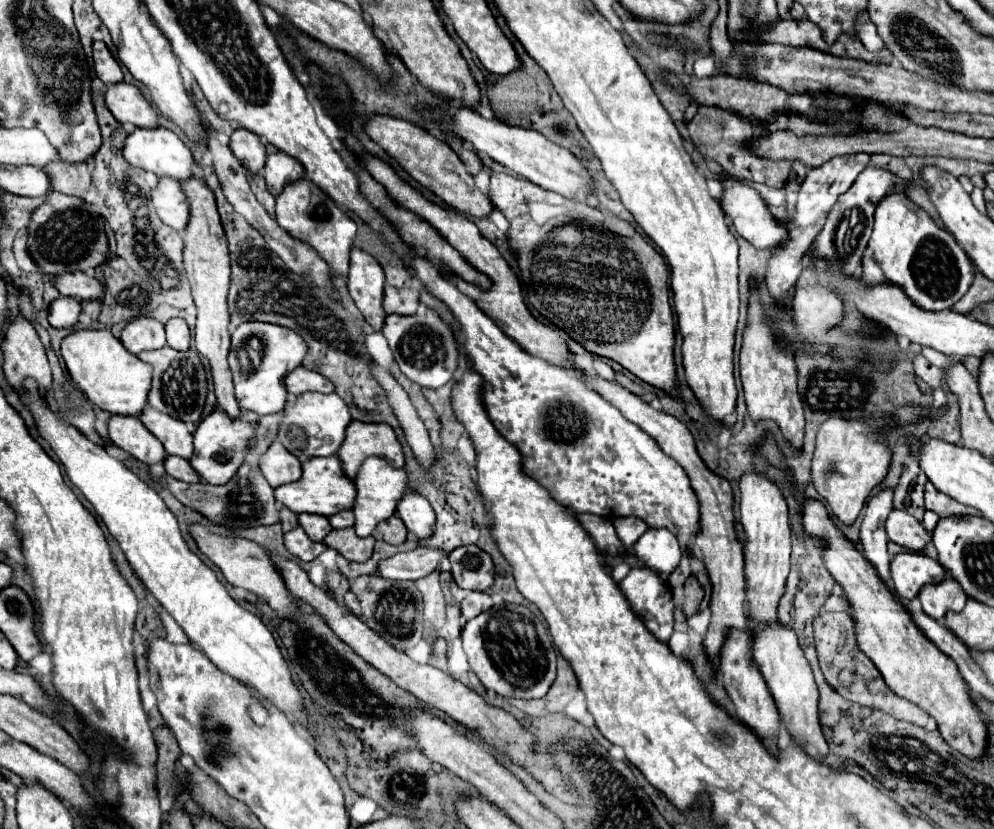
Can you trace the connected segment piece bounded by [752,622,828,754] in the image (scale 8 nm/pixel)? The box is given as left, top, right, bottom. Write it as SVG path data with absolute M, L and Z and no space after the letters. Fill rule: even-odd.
M782 622L758 624L752 640L752 656L772 692L772 698L782 714L782 720L790 736L796 742L804 740L806 744L814 746L818 754L826 754L828 744L818 726L818 686L814 682L804 650L798 644L796 632L790 626L784 626Z

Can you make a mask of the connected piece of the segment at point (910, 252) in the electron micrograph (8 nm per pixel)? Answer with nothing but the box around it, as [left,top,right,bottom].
[862,192,974,310]

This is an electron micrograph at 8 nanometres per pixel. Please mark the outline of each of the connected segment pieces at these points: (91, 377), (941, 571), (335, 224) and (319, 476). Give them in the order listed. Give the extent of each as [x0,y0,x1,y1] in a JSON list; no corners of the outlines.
[[62,330,152,416],[890,552,946,600],[276,180,356,276],[276,456,356,516]]

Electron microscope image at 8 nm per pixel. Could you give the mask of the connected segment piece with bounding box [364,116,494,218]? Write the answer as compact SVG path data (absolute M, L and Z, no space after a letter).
M372 116L368 122L364 122L364 128L368 136L380 144L414 180L418 180L424 188L432 190L440 200L444 200L450 208L454 208L460 214L472 216L472 218L488 218L494 212L494 204L486 194L482 194L474 178L466 172L464 164L456 156L456 152L442 142L440 138L432 136L428 130L410 124L406 120L390 118L390 116Z

